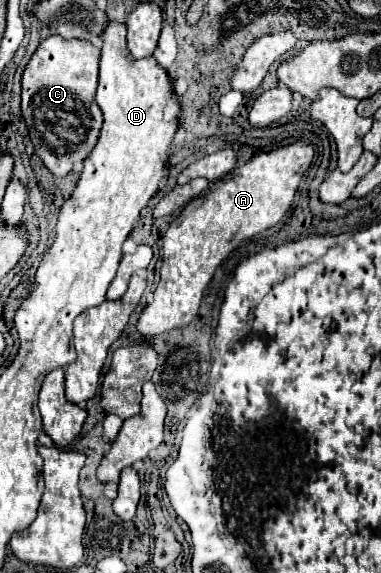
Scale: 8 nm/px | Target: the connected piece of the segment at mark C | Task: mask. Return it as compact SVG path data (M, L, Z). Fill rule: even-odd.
M50 35L38 45L38 49L30 57L22 73L22 117L26 121L36 155L56 177L64 177L72 171L80 171L84 159L88 157L88 153L94 149L98 141L98 133L102 127L102 111L94 101L96 87L98 87L98 53L100 49L94 47L90 41L82 41L82 39L66 41L58 35Z

